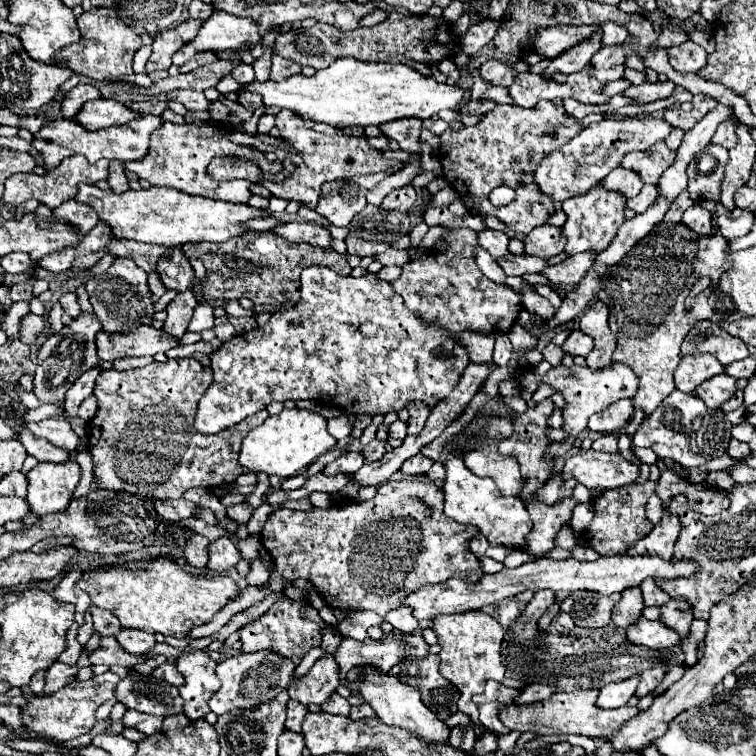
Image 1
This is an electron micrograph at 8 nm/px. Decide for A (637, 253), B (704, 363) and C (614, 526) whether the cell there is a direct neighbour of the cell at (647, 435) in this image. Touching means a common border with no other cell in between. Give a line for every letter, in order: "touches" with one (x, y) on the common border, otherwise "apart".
A: touches (660, 403)
B: touches (685, 391)
C: apart

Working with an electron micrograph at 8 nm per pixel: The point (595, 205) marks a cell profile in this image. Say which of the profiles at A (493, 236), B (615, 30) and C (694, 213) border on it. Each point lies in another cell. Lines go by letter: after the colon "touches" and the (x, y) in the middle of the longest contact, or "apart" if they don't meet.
A: apart
B: apart
C: apart

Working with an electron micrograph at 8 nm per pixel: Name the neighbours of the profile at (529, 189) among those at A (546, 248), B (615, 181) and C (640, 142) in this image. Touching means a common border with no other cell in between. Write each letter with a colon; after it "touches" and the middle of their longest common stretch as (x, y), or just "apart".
A: touches (534, 229)
B: apart
C: touches (542, 159)

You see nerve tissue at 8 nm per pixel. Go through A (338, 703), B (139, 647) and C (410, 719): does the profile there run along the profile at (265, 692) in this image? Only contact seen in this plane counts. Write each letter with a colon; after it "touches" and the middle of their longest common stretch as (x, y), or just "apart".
A: apart
B: apart
C: apart

